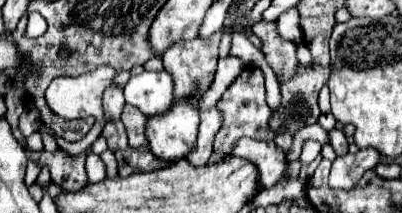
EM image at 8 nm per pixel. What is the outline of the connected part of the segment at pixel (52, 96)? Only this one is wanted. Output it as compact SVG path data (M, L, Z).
M104 65L104 67L98 67L98 69L92 71L92 73L78 75L78 77L58 77L58 79L54 79L54 81L50 83L50 87L48 87L48 91L46 91L46 101L48 101L48 107L52 109L52 113L56 113L56 115L60 115L60 117L64 117L64 119L82 119L82 117L88 117L88 115L94 115L94 117L96 117L92 129L78 142L68 142L58 137L54 132L52 133L57 145L70 153L70 155L86 152L87 148L101 135L106 123L105 119L102 119L102 93L104 93L104 89L110 85L114 73L116 73L116 71L114 71L112 67Z

